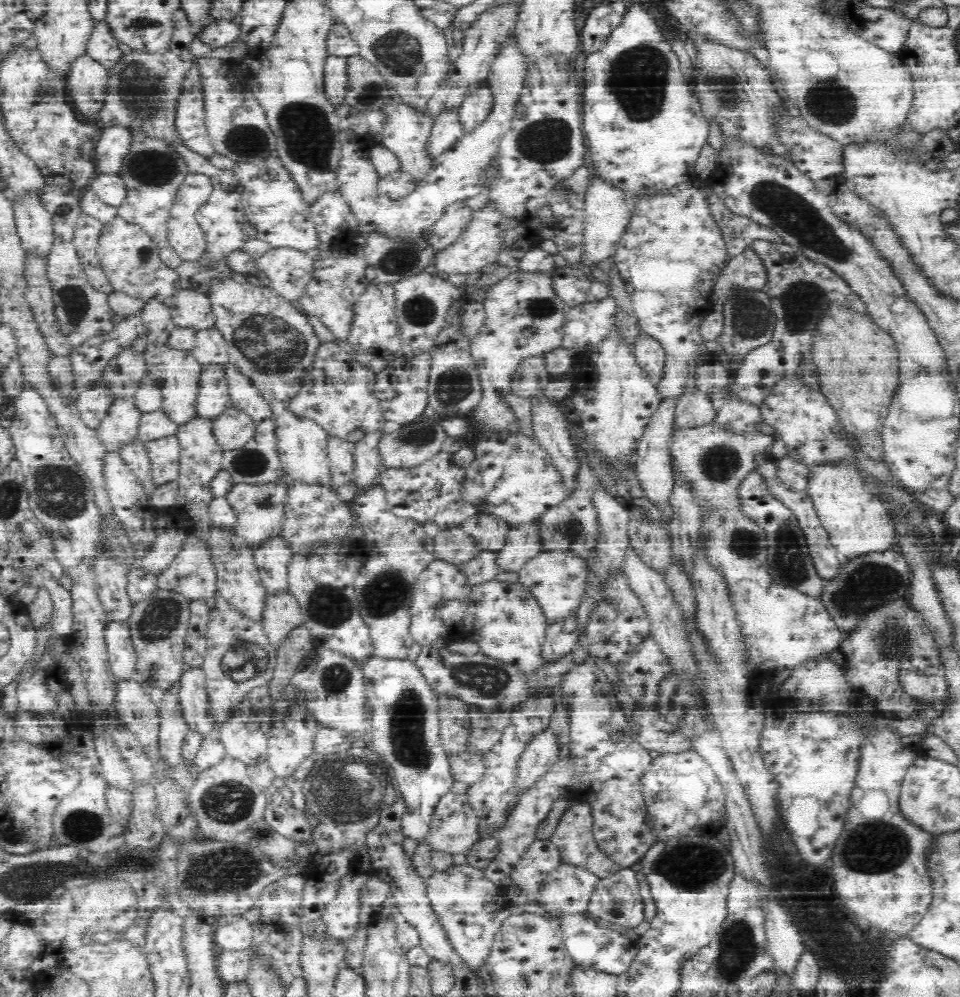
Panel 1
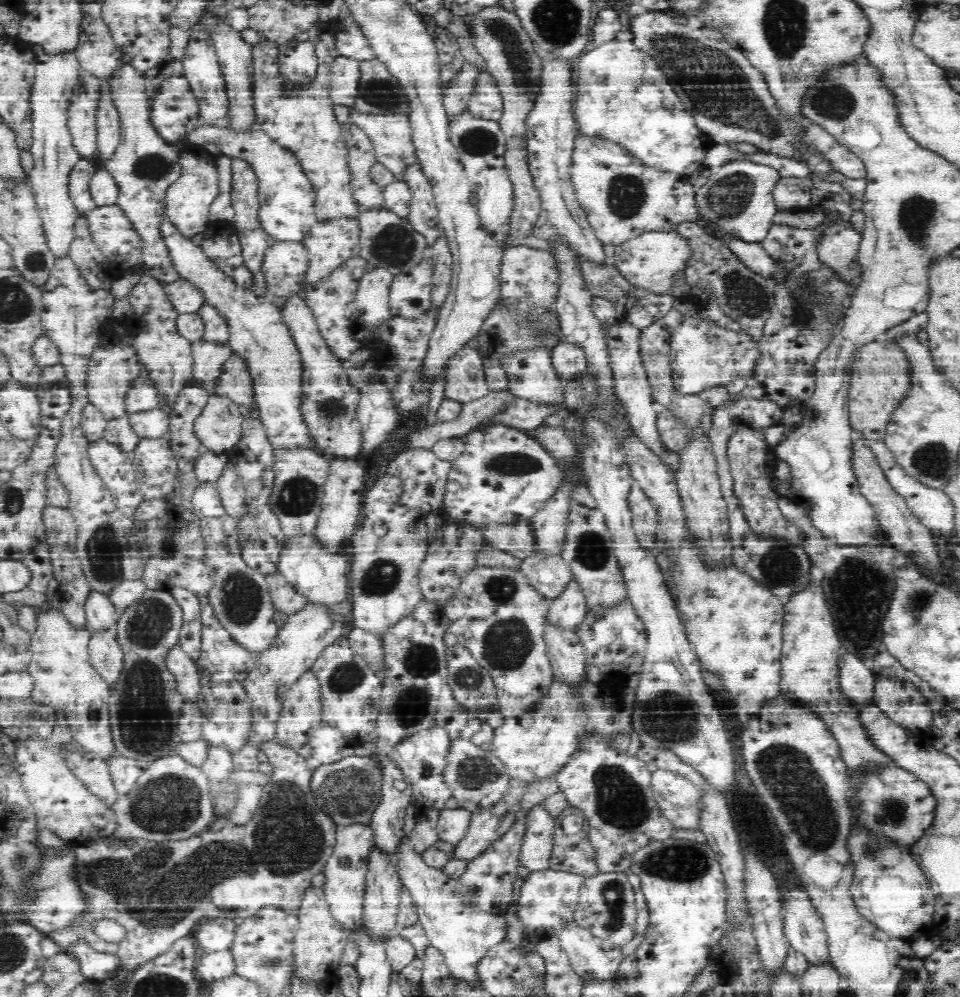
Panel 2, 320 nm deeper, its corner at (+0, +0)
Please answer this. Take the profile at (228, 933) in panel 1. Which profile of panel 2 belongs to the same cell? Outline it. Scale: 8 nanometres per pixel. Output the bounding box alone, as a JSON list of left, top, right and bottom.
[193,916,239,953]

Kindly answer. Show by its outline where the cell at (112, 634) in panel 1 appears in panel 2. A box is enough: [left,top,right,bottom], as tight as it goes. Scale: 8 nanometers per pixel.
[86,590,116,635]

